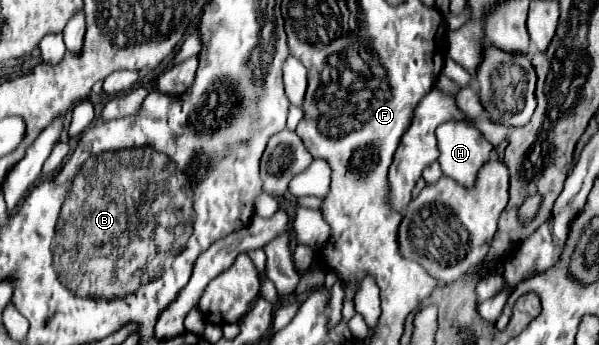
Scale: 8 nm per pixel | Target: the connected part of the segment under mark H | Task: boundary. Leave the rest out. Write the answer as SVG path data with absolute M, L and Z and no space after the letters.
M450 120L436 128L438 138L438 150L440 150L440 166L444 176L460 182L462 186L472 186L476 178L476 170L484 162L488 162L488 156L492 152L492 144L482 138L480 130L476 128L476 120Z

